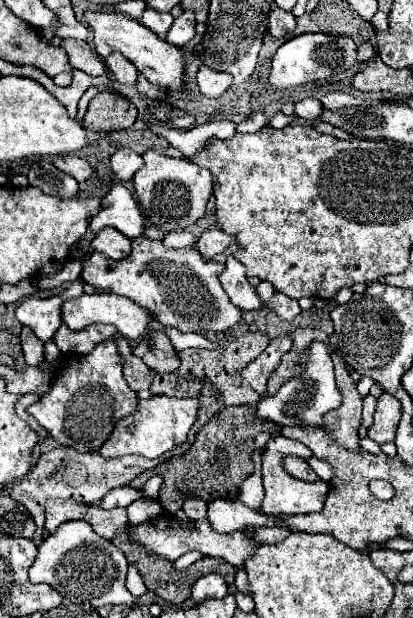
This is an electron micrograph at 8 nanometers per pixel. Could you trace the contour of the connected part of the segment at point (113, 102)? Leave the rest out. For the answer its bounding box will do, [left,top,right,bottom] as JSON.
[83,91,137,131]

